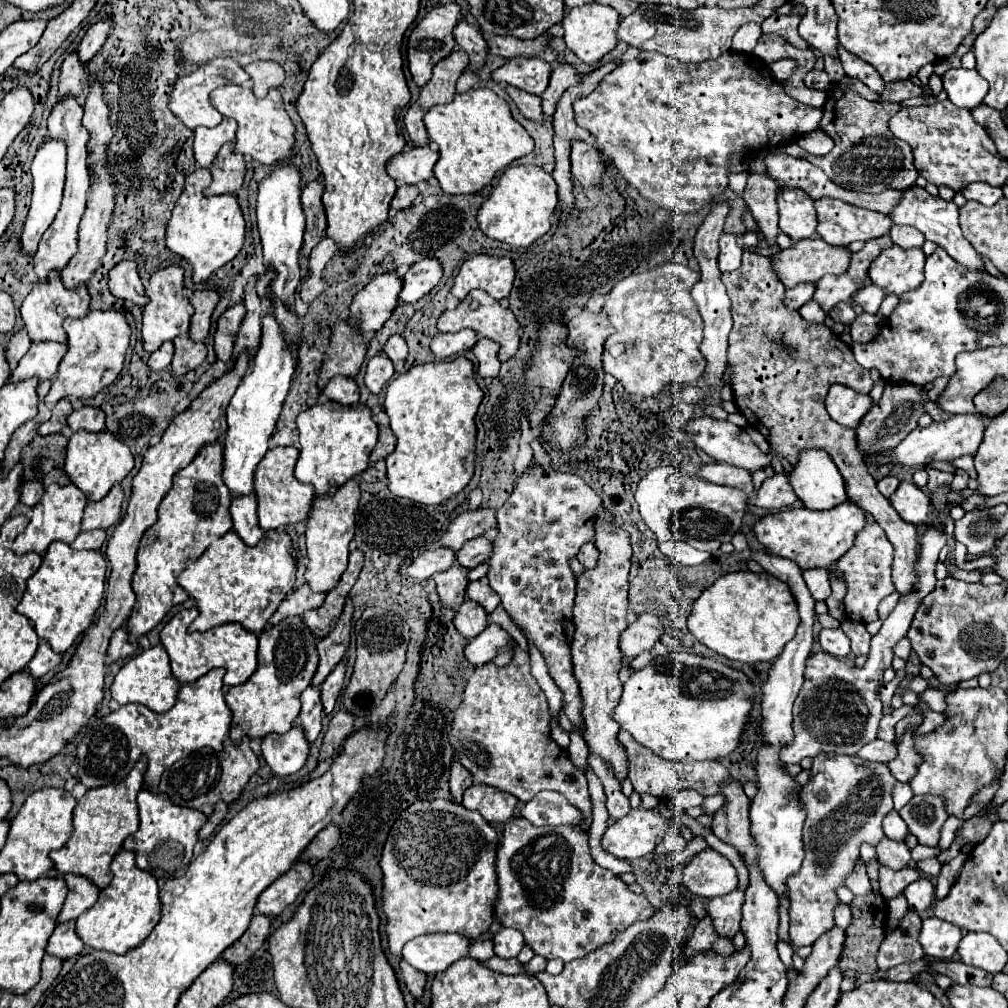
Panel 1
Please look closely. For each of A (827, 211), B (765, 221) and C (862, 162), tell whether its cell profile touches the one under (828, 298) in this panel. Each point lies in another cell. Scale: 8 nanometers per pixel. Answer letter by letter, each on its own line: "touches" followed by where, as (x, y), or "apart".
A: touches (877, 237)
B: apart
C: apart

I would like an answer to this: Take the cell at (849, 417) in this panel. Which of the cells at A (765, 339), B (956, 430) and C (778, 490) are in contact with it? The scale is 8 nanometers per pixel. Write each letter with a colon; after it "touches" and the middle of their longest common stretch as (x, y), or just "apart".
A: touches (827, 411)
B: apart
C: apart

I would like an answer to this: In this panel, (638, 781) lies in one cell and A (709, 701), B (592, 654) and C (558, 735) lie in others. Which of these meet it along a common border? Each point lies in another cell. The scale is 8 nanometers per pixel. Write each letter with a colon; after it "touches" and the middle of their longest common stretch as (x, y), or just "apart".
A: touches (660, 756)
B: touches (624, 752)
C: apart

